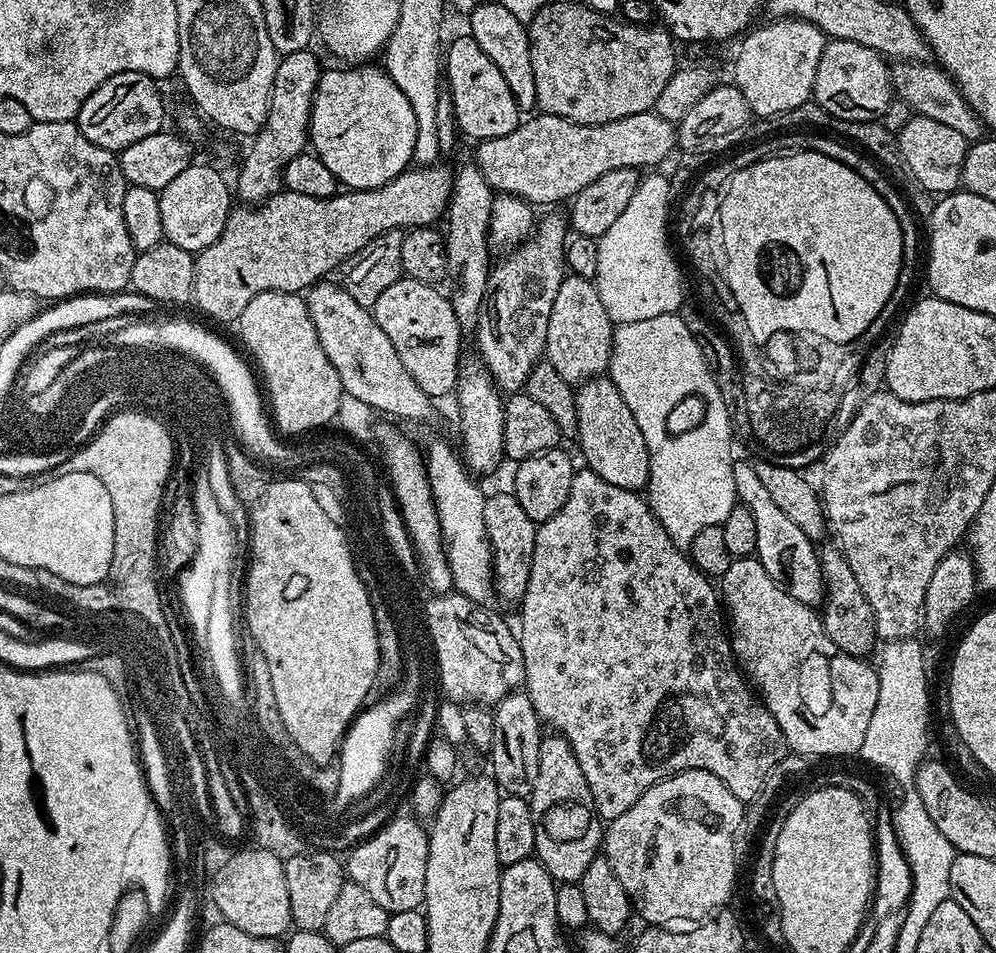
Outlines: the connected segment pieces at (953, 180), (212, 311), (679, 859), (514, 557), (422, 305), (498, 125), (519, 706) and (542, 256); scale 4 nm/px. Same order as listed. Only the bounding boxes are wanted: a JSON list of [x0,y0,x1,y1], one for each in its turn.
[[898,115,969,194],[192,162,453,321],[602,768,745,932],[482,491,537,606],[370,278,462,397],[442,34,522,142],[486,690,542,797],[476,211,570,394]]

